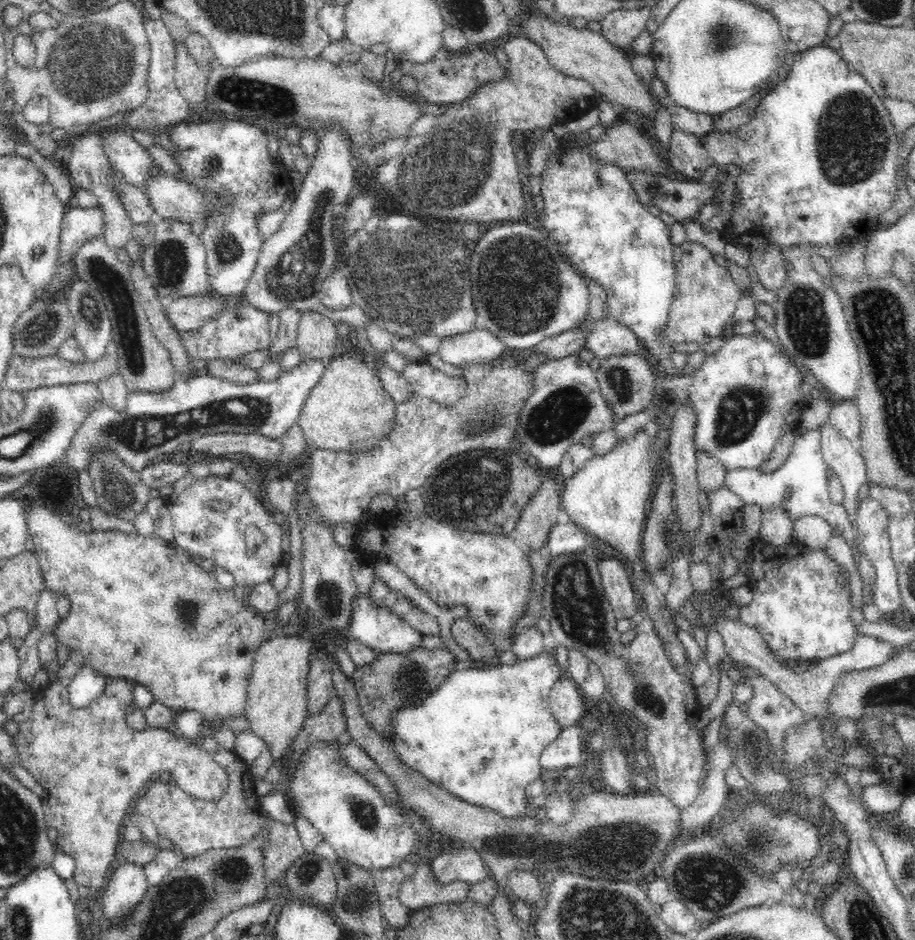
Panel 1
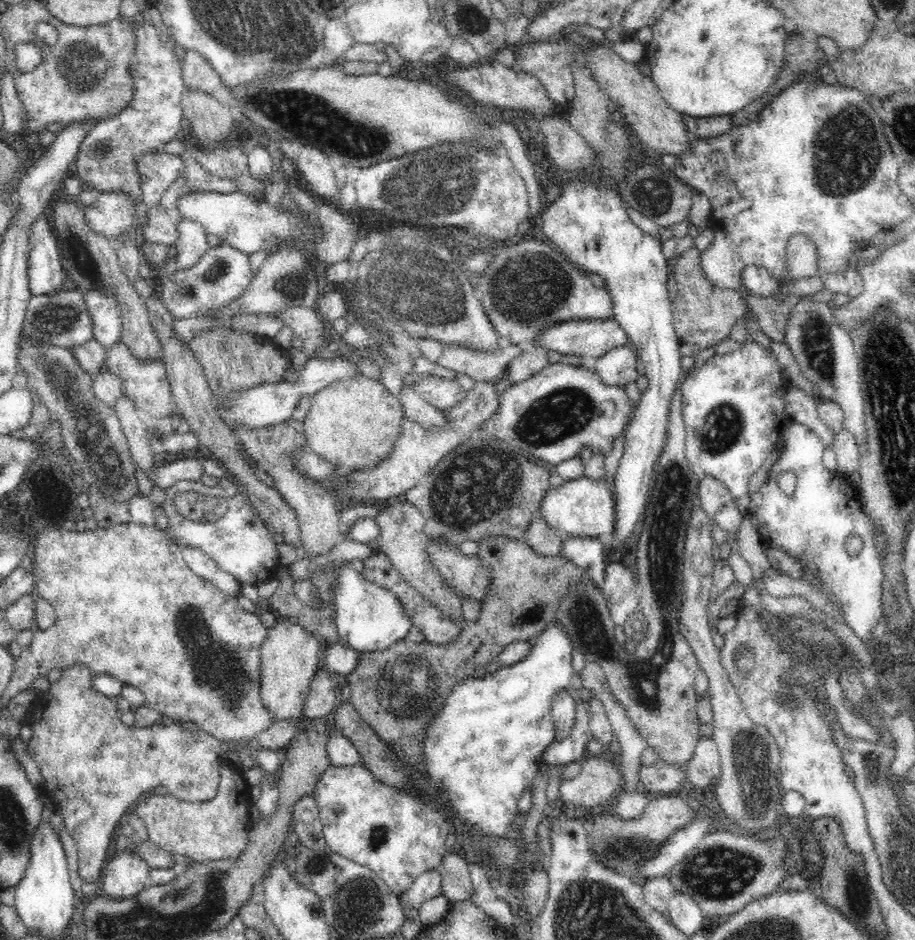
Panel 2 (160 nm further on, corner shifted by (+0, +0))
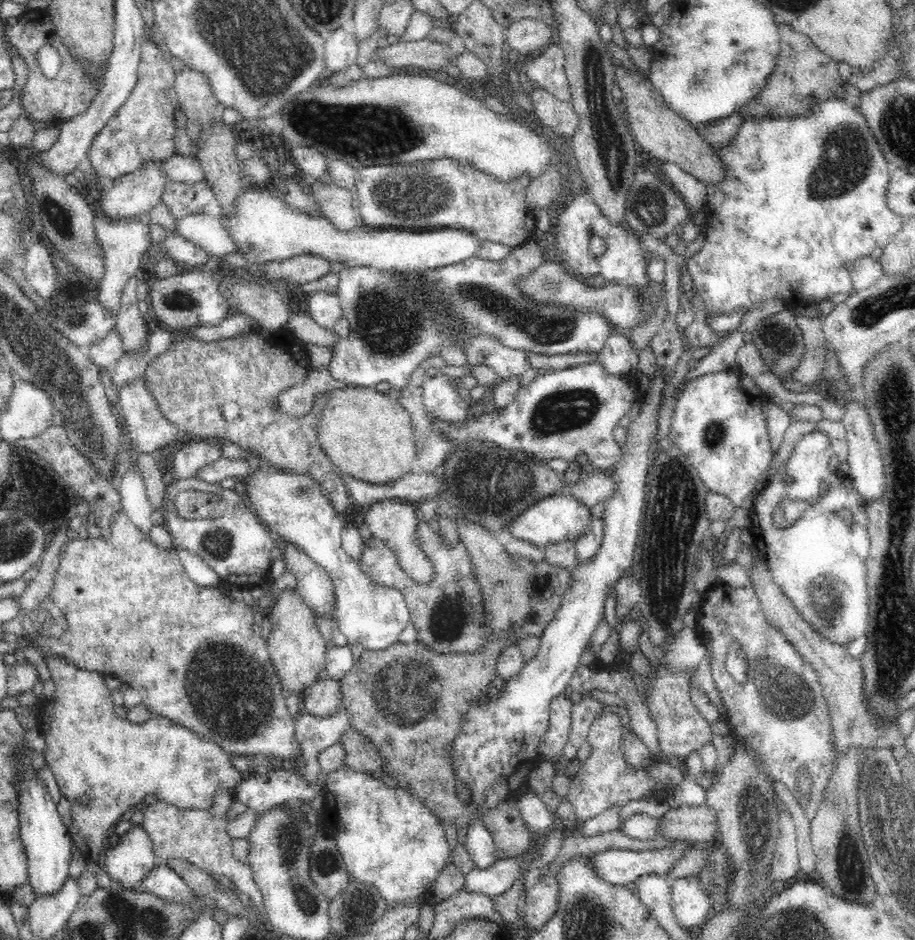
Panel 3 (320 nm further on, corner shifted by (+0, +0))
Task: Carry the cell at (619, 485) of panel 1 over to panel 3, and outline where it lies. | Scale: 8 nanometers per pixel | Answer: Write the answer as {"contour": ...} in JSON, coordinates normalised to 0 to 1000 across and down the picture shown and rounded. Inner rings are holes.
{"contour":[[[617,524],[616,527],[604,527],[591,531],[577,543],[573,543],[568,549],[557,552],[554,557],[554,565],[561,572],[570,573],[592,582],[597,579],[608,579],[608,577],[617,574],[627,576],[642,565],[647,555],[646,552],[645,539],[636,537],[634,533]]]}

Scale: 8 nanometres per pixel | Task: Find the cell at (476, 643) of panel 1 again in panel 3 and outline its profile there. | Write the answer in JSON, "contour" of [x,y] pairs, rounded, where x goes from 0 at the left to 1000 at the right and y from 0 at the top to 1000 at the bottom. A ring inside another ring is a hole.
{"contour":[[[431,531],[409,534],[400,543],[399,555],[402,557],[405,568],[412,573],[420,574],[424,582],[433,588],[433,595],[446,614],[459,621],[470,621],[474,613],[474,602],[472,597],[460,586],[457,571],[456,557],[460,549],[457,537],[438,536]]]}

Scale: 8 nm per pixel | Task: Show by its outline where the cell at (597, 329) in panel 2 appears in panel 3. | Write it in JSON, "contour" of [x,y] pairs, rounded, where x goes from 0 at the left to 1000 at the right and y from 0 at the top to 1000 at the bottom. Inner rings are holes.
{"contour":[[[579,253],[568,263],[560,264],[558,270],[548,278],[527,276],[523,271],[492,283],[462,288],[459,294],[439,294],[433,288],[414,288],[407,283],[377,283],[370,288],[367,314],[373,331],[381,340],[383,353],[370,361],[358,389],[361,399],[372,406],[387,407],[395,412],[410,412],[413,406],[424,406],[431,415],[442,415],[450,396],[464,382],[479,379],[485,366],[501,369],[498,362],[505,357],[534,355],[562,372],[580,377],[616,377],[621,374],[643,374],[654,377],[662,361],[678,352],[651,332],[630,331],[621,324],[588,322],[579,320],[568,307],[566,298],[581,289],[590,279],[595,279],[595,268]]]}

